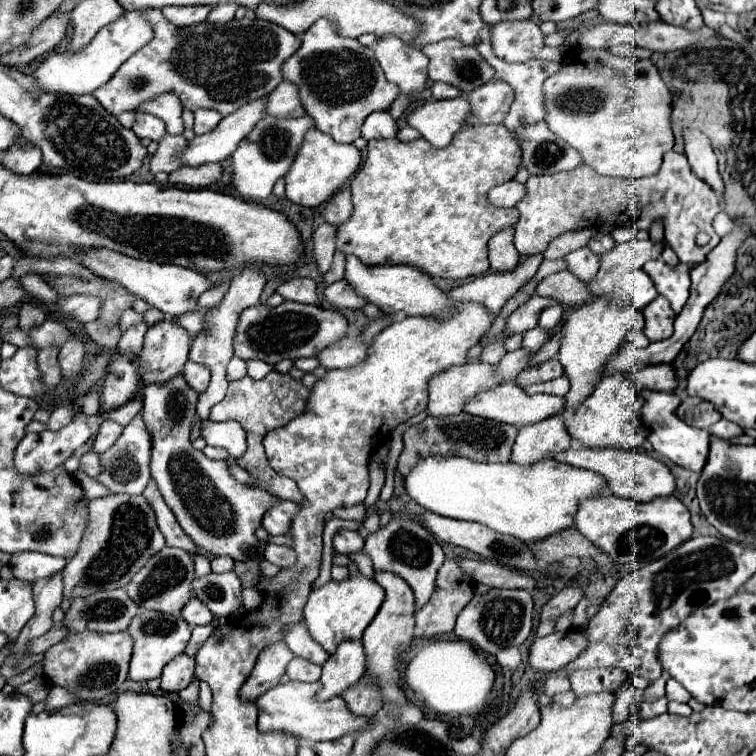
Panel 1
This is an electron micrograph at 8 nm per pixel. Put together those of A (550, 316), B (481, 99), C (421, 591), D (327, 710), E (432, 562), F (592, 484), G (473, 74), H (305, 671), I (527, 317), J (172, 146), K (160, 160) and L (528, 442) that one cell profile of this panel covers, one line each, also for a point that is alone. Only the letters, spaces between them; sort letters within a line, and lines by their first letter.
A
B
C E
D
F
G
H
I
J K
L

